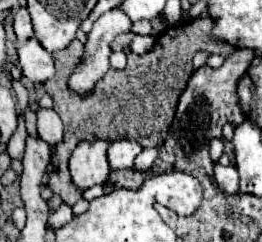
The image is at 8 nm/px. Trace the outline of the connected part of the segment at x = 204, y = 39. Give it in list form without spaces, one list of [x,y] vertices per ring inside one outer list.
[[[201,17],[195,19],[193,23],[167,29],[151,51],[143,55],[129,53],[127,67],[121,71],[109,69],[109,73],[105,73],[105,77],[97,81],[97,89],[93,89],[93,93],[87,93],[85,97],[79,97],[79,93],[73,93],[73,89],[69,89],[69,73],[73,73],[77,65],[81,65],[83,43],[79,39],[73,39],[69,47],[53,53],[57,73],[53,79],[45,81],[45,91],[53,97],[55,101],[53,109],[59,113],[65,125],[65,137],[55,145],[55,153],[53,153],[55,171],[49,173],[53,193],[61,195],[61,199],[67,205],[75,205],[83,197],[83,191],[77,189],[77,185],[73,185],[67,169],[71,151],[83,139],[113,139],[113,141],[131,139],[141,143],[143,147],[155,147],[155,145],[159,147],[165,141],[169,125],[175,115],[177,99],[193,73],[193,65],[191,65],[193,55],[197,51],[209,51],[209,53],[219,53],[221,57],[227,59],[233,53],[231,45],[227,43],[215,45],[209,39],[211,25],[213,21],[209,17],[205,19]]]

